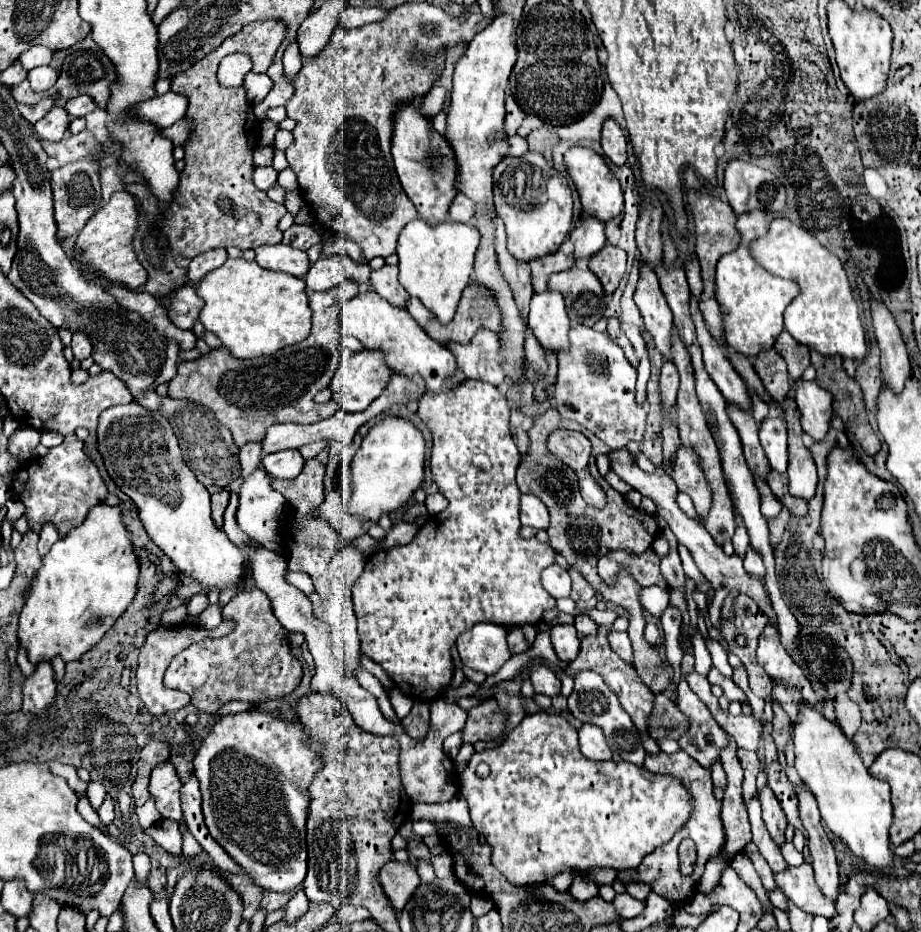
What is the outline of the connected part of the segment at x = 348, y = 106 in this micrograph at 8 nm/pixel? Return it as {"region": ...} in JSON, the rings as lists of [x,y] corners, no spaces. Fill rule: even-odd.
{"region":[[[403,3],[399,7],[393,7],[385,19],[369,23],[365,27],[357,27],[353,31],[343,31],[341,27],[337,27],[331,33],[325,49],[315,59],[301,55],[301,71],[295,77],[285,75],[285,79],[295,89],[293,97],[285,105],[287,117],[293,117],[297,121],[297,127],[293,129],[295,141],[285,151],[285,157],[289,161],[289,167],[297,175],[301,195],[309,207],[325,209],[325,215],[339,215],[338,221],[330,226],[330,230],[343,233],[347,239],[355,241],[363,249],[363,257],[367,261],[393,255],[401,229],[417,217],[417,209],[403,193],[401,183],[393,171],[393,161],[389,155],[389,119],[393,115],[393,103],[399,103],[399,99],[421,99],[437,77],[421,67],[421,47],[437,51],[437,47],[449,49],[459,41],[469,43],[489,23],[491,19],[481,13],[463,19],[449,17],[445,15],[445,11],[429,3]],[[373,191],[385,197],[369,197]]]}

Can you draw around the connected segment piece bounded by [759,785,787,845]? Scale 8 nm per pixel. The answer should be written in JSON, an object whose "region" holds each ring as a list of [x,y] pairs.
{"region":[[[765,785],[759,791],[759,801],[763,807],[763,821],[769,829],[769,835],[777,845],[785,843],[785,829],[787,829],[787,817],[783,813],[783,807],[769,785]]]}

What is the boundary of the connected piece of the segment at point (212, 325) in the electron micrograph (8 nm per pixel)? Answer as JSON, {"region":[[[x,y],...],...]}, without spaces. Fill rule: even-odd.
{"region":[[[227,259],[219,269],[213,269],[201,279],[197,295],[205,301],[199,321],[207,331],[215,333],[223,347],[237,359],[271,355],[287,345],[303,341],[311,329],[305,281],[287,273],[263,269],[255,261]]]}

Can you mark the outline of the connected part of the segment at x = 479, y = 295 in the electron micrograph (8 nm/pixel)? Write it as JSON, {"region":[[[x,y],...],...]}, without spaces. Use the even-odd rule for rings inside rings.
{"region":[[[471,281],[471,283],[465,287],[463,297],[461,297],[459,307],[457,307],[457,313],[455,313],[453,321],[447,323],[447,325],[443,325],[443,323],[441,323],[429,309],[425,309],[425,305],[423,305],[419,299],[415,299],[415,297],[409,299],[407,311],[409,311],[409,315],[425,329],[425,333],[429,333],[429,335],[431,335],[435,341],[439,341],[439,343],[447,343],[447,341],[469,343],[469,339],[471,339],[479,329],[491,329],[495,335],[501,335],[503,317],[501,317],[499,305],[497,305],[497,301],[495,301],[495,295],[493,295],[485,285],[481,285],[481,283],[477,283],[477,281]]]}

